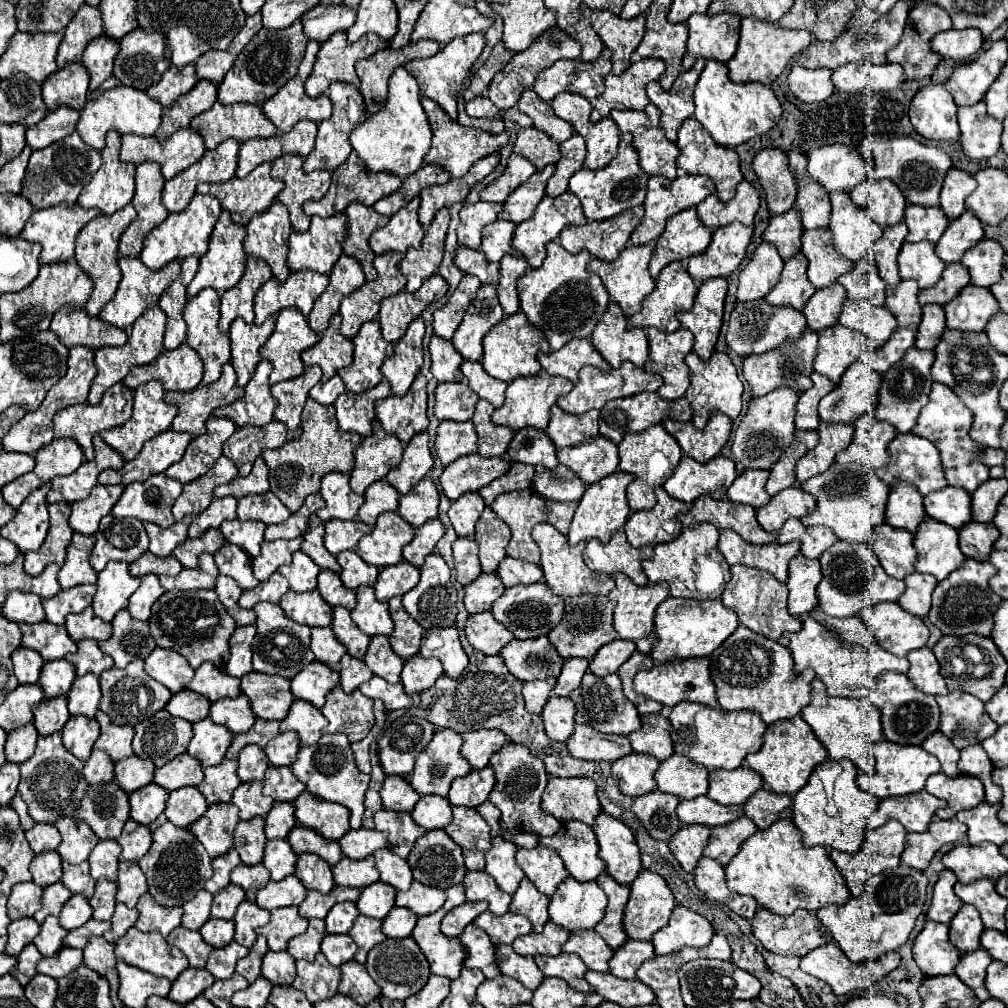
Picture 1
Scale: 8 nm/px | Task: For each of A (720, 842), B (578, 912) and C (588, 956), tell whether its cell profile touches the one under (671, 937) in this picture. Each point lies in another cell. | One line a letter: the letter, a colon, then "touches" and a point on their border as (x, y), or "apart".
A: apart
B: apart
C: apart

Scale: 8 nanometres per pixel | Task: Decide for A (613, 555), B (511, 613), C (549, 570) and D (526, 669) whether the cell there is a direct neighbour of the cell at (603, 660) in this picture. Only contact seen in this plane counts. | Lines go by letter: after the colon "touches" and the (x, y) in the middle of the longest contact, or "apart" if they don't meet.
A: apart
B: apart
C: apart
D: apart

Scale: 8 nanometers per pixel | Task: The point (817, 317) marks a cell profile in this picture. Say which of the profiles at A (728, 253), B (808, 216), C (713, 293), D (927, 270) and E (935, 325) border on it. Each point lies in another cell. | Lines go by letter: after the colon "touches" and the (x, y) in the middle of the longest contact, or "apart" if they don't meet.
A: apart
B: apart
C: apart
D: apart
E: apart

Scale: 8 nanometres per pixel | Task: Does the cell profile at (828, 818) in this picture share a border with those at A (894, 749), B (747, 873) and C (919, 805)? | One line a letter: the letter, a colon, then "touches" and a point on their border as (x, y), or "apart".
A: touches (869, 792)
B: touches (801, 836)
C: touches (871, 813)

